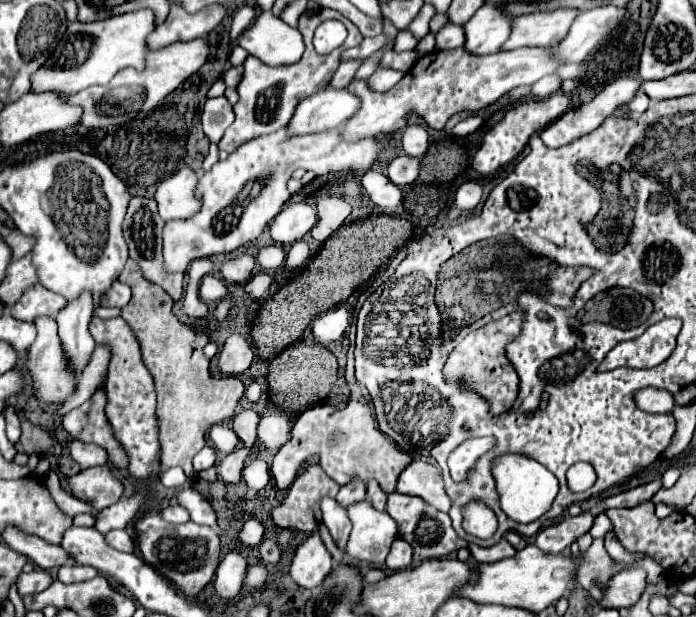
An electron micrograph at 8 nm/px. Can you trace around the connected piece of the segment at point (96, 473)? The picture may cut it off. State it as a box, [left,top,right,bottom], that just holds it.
[68,465,124,511]

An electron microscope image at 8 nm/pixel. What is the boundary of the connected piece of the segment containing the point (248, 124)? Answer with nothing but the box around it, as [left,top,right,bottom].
[218,7,364,153]

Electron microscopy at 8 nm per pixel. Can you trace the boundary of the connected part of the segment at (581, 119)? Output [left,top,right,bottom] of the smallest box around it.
[540,77,642,149]

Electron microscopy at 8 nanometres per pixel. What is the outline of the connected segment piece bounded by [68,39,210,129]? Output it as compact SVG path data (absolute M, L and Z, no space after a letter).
M194 39L186 43L172 43L162 49L150 51L146 59L146 67L142 71L128 67L116 73L116 77L108 85L94 85L88 87L72 97L68 97L70 103L82 105L82 125L86 127L106 127L106 125L122 125L126 121L132 121L138 113L148 113L156 109L170 93L174 93L180 85L184 85L194 73L202 69L202 65L210 57L210 43L208 39Z

